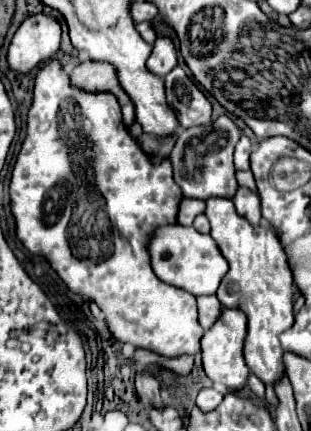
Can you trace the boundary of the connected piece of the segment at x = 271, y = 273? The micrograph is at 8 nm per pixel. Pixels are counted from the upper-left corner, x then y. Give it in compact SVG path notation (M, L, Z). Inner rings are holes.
M209 198L205 204L205 216L211 222L211 236L229 262L229 272L221 280L217 298L223 306L241 308L247 314L245 362L261 382L275 384L275 380L285 372L279 334L293 326L293 276L285 252L281 250L281 242L277 242L277 234L273 234L267 224L251 226L247 218L237 214L229 198Z

